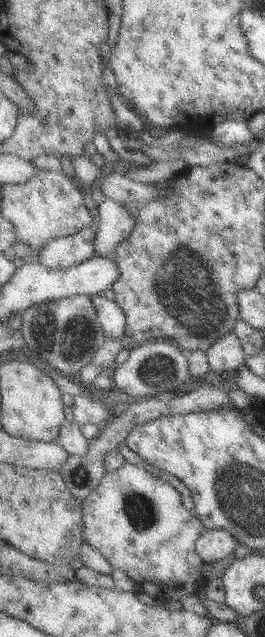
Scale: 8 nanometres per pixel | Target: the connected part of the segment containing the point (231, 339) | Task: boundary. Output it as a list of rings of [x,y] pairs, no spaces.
[[[234,331],[225,335],[219,342],[206,352],[210,368],[222,373],[225,370],[239,370],[246,362],[246,356],[238,337]]]

